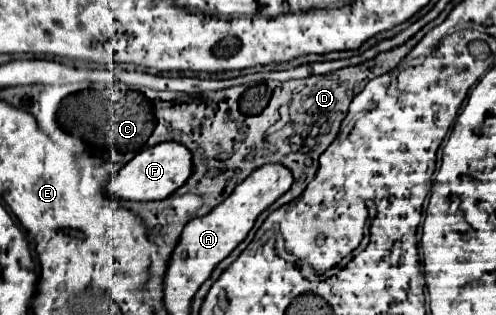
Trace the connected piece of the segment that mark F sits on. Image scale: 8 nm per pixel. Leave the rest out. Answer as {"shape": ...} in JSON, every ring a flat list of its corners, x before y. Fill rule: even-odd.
{"shape":[[166,141,154,147,140,151,132,161,128,161,106,185,106,193,128,199,128,201,160,201,172,195,192,173,192,155,190,151,176,143]]}

